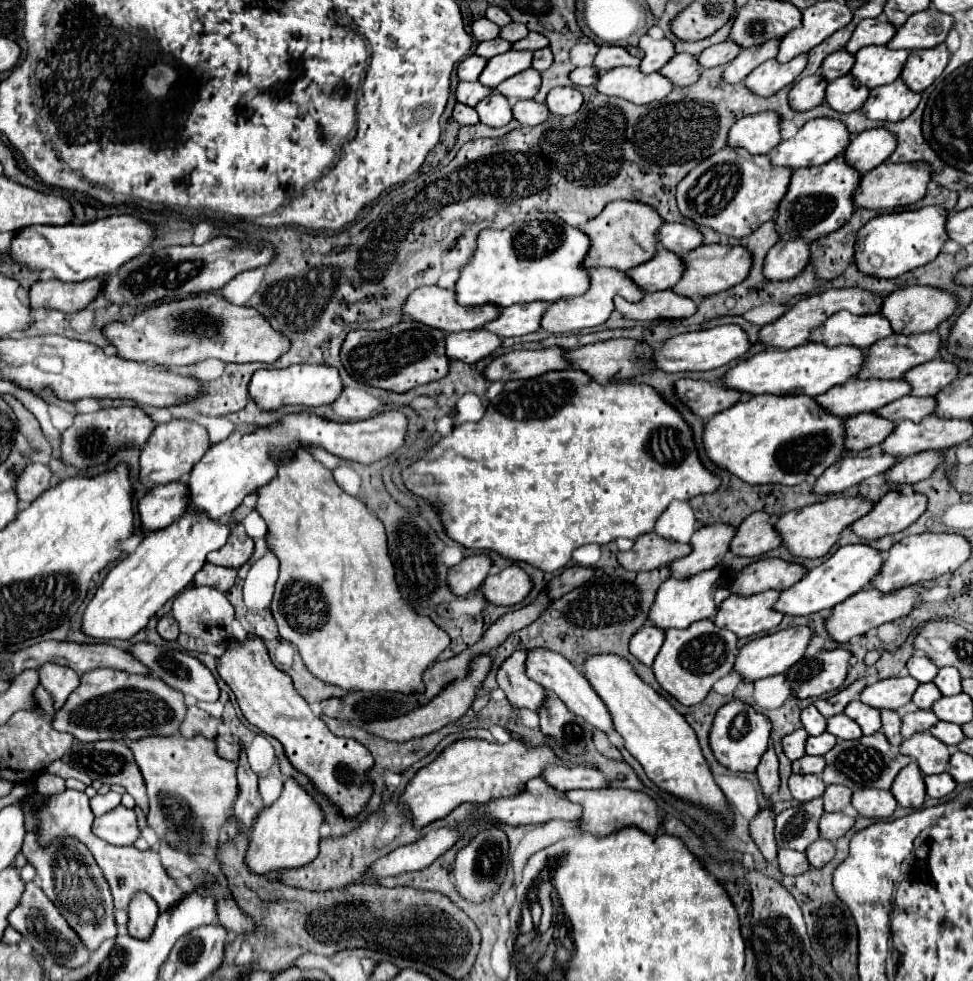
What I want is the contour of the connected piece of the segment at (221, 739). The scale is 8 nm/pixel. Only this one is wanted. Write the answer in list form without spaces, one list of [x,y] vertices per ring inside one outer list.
[[[217,735],[217,753],[223,757],[223,759],[229,759],[229,761],[237,761],[239,759],[239,753],[241,753],[241,745],[239,741],[233,737],[233,735]]]

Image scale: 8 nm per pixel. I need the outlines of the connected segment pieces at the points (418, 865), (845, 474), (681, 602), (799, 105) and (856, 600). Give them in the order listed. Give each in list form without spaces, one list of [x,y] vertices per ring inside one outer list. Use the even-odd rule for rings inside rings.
[[[435,829],[429,831],[427,837],[403,845],[389,855],[381,857],[369,867],[369,873],[377,877],[387,877],[387,875],[397,875],[403,871],[417,871],[427,865],[431,865],[437,857],[441,857],[453,843],[459,839],[459,833],[455,829]]]
[[[887,453],[875,457],[845,457],[837,465],[829,467],[817,481],[817,493],[839,493],[853,485],[859,485],[863,479],[877,473],[889,471],[899,457],[887,457]]]
[[[719,565],[715,569],[707,569],[703,573],[697,573],[695,577],[683,579],[683,581],[675,579],[675,577],[669,577],[657,591],[657,597],[655,597],[655,603],[651,607],[649,619],[661,629],[671,629],[671,627],[685,629],[693,621],[713,619],[719,605],[725,601],[727,595],[731,595],[729,585],[727,585],[727,575],[723,573],[723,569]]]
[[[809,75],[803,77],[789,93],[789,103],[793,109],[799,111],[809,111],[825,101],[825,89],[827,89],[827,79],[823,75]]]
[[[913,585],[913,587],[903,587],[903,589],[897,589],[897,591],[891,591],[891,593],[879,593],[879,589],[867,587],[867,589],[863,589],[855,595],[851,595],[847,601],[835,605],[831,617],[827,619],[829,635],[837,643],[847,643],[851,637],[863,635],[873,627],[879,627],[883,623],[907,617],[919,605],[919,599],[921,599],[919,589],[921,589],[919,585]]]

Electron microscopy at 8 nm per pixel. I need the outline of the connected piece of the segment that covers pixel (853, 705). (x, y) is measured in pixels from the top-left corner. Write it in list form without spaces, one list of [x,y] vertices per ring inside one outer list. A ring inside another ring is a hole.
[[[851,701],[845,707],[845,715],[859,723],[859,727],[863,729],[863,735],[871,735],[881,729],[881,711],[875,707],[869,707],[861,701]]]

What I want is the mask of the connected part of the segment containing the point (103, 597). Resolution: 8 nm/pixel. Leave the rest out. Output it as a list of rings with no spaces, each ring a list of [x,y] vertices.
[[[187,511],[173,525],[147,533],[141,545],[107,573],[103,585],[85,609],[83,631],[99,639],[131,639],[167,599],[191,585],[193,575],[205,565],[205,555],[223,547],[231,529],[233,523],[229,523],[229,517],[213,521],[201,511]]]

